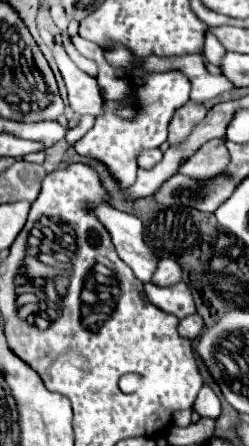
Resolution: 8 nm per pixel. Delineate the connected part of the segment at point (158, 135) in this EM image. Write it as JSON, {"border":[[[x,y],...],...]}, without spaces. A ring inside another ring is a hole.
{"border":[[[132,69],[132,97],[124,101],[104,101],[104,113],[96,117],[94,127],[78,141],[74,143],[74,149],[78,155],[96,159],[106,165],[112,179],[120,185],[120,189],[128,189],[136,181],[136,155],[144,149],[160,147],[168,137],[168,123],[178,107],[182,107],[190,99],[190,81],[178,71],[170,73],[144,73],[142,69]],[[132,103],[138,109],[138,115],[132,121],[124,121],[116,117],[116,109]]]}

